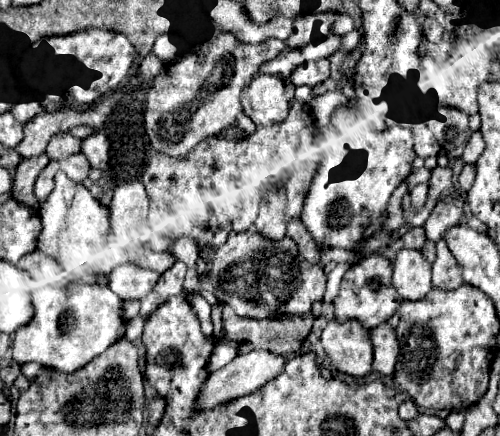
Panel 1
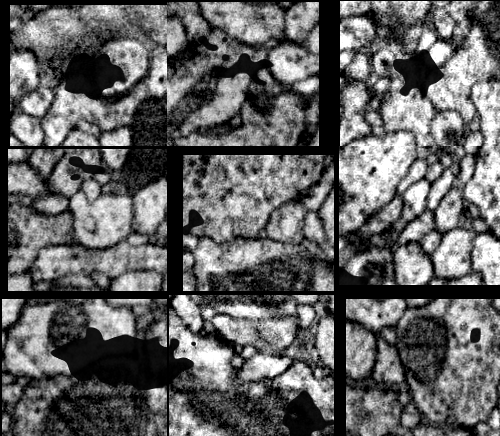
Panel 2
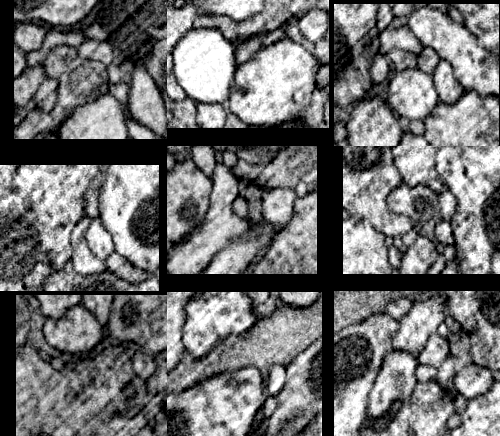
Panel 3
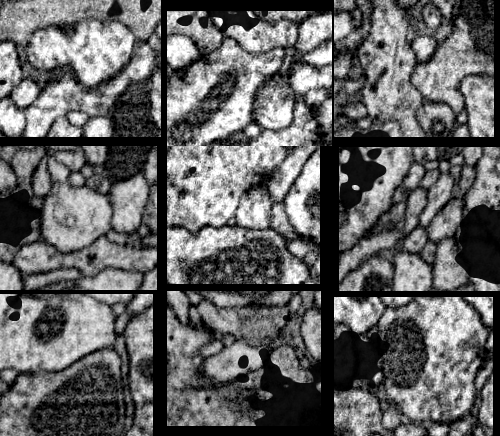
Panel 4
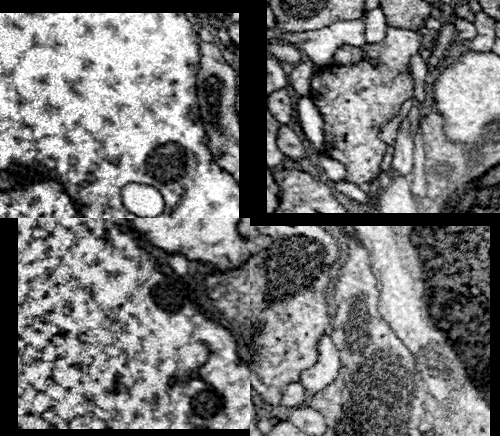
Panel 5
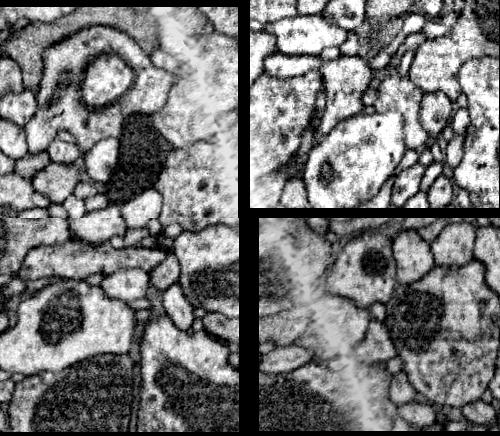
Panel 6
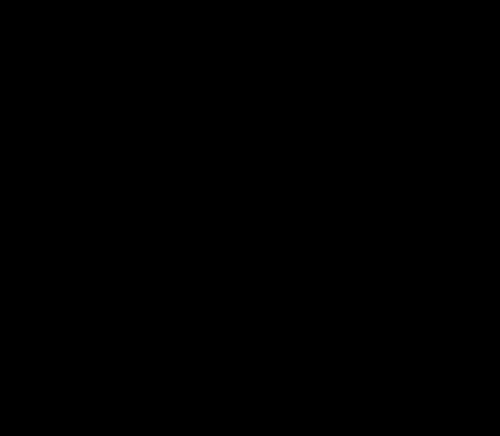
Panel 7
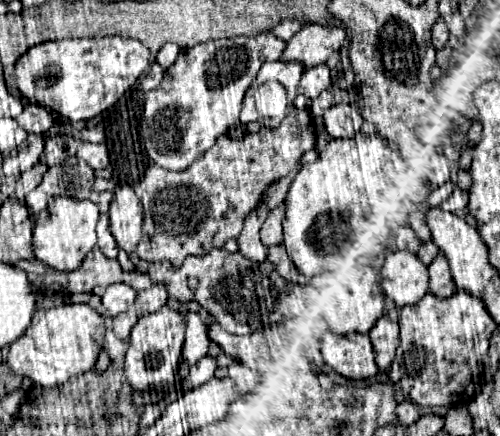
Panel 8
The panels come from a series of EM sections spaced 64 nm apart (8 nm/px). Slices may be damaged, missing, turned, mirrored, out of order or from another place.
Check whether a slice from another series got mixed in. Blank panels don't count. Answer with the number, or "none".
5

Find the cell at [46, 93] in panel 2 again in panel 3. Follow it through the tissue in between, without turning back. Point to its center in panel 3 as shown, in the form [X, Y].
[30, 38]

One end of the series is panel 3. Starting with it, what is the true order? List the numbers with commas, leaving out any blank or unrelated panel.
3, 8, 1, 4, 2, 6

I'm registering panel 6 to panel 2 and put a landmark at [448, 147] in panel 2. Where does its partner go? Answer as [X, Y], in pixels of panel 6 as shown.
[437, 134]

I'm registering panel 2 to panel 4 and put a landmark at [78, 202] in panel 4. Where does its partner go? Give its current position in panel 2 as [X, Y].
[95, 206]

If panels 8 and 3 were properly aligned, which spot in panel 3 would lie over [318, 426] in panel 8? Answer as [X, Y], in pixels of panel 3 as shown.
[63, 404]

